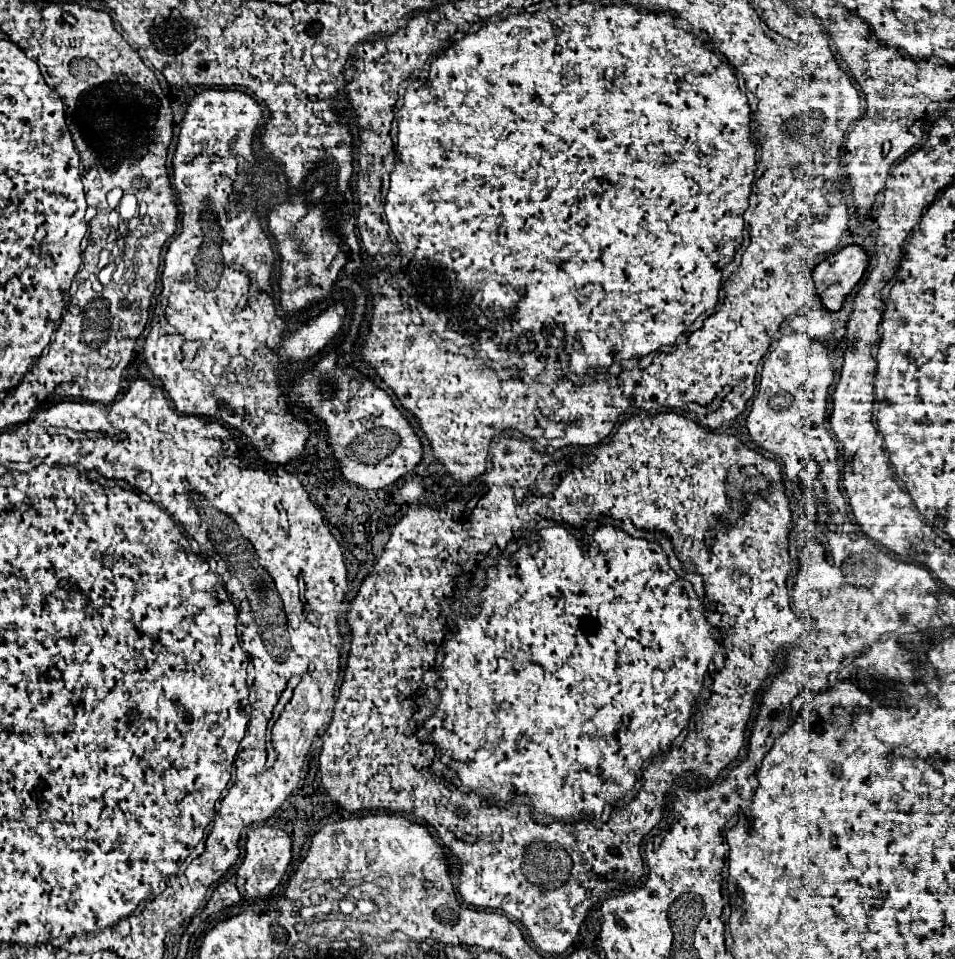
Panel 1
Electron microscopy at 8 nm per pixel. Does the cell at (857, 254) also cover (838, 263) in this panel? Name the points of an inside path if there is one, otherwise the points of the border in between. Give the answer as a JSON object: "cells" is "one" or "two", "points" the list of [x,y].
{"cells":"one","points":[[847,262]]}

